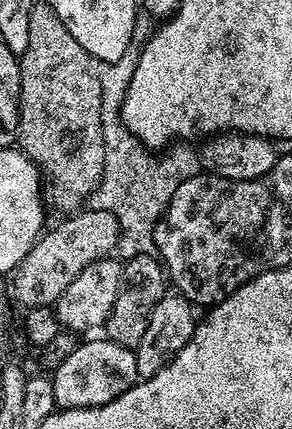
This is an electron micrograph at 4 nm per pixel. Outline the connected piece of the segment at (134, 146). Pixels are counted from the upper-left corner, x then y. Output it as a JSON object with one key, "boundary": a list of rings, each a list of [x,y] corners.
{"boundary":[[[102,105],[102,135],[103,135],[103,175],[100,182],[95,187],[95,191],[91,193],[88,205],[89,208],[100,211],[108,211],[114,215],[119,221],[122,234],[116,248],[117,256],[121,260],[137,258],[138,255],[144,255],[155,252],[155,241],[153,239],[153,231],[156,229],[160,218],[164,216],[168,209],[170,199],[173,198],[174,191],[177,190],[183,178],[195,177],[201,170],[202,162],[199,154],[194,150],[186,150],[184,153],[180,149],[170,152],[166,161],[158,161],[140,140],[131,134],[129,128],[121,119],[121,107],[118,105]]]}

